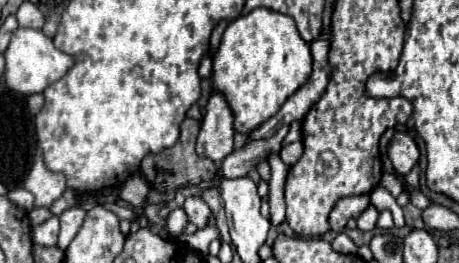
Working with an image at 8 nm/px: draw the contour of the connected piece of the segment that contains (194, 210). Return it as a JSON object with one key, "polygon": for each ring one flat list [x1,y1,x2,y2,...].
{"polygon":[[190,195,190,197,186,199,186,203,184,203,184,211,186,211,190,223,198,225,200,229,206,227,206,221,208,221,208,217,210,217,210,207,206,205,206,201,204,201,202,197]]}

